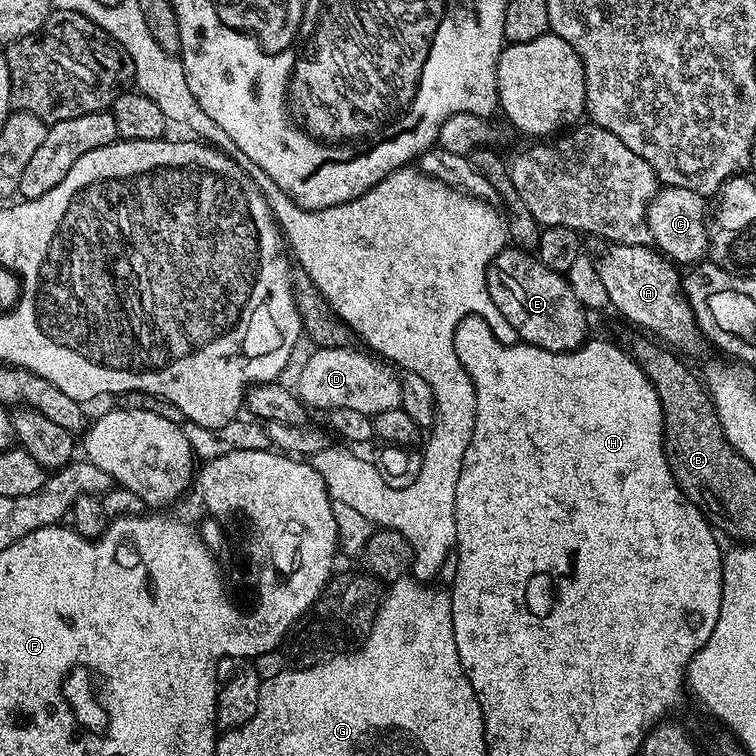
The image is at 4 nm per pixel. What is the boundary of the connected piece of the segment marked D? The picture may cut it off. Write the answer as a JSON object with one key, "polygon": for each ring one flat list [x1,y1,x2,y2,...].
{"polygon":[[352,346,317,347,315,351,300,368,300,388,298,387,298,395,309,409,345,408,358,410,364,416,374,418,382,410,401,407,404,385,397,369,391,363,372,354,367,356,364,352,355,352]]}

